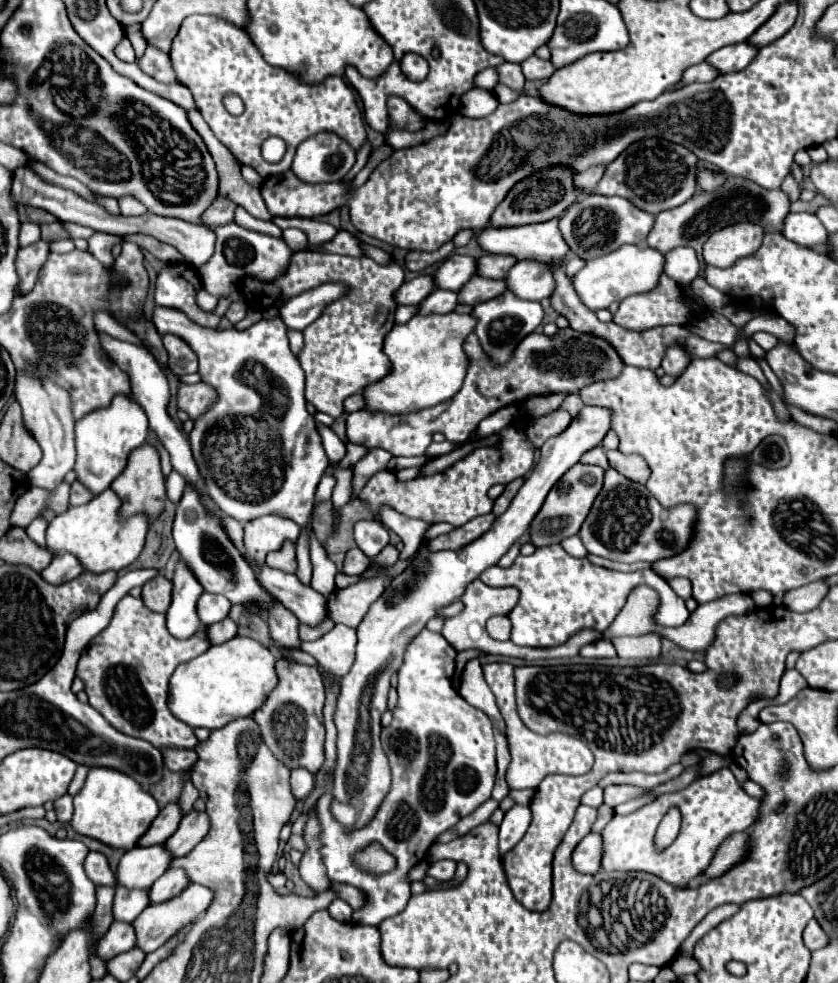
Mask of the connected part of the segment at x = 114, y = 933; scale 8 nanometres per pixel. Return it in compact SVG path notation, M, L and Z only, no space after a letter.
M113 922L107 934L97 942L95 946L95 956L101 960L111 960L113 956L127 952L129 948L135 946L135 930L131 924L125 922Z

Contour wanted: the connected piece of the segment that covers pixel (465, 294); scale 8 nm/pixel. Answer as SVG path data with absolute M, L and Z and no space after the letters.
M473 276L459 292L457 292L457 304L469 304L475 306L479 302L491 300L497 294L505 292L505 280L489 280L481 276Z

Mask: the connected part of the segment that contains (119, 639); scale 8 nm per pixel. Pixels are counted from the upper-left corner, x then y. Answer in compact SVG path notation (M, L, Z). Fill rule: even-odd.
M123 596L109 626L101 630L77 664L77 678L83 680L89 704L121 734L147 740L157 750L195 748L193 728L173 718L167 708L167 684L173 670L203 654L209 648L205 632L199 630L189 640L177 640L167 632L165 616L151 612L141 598Z

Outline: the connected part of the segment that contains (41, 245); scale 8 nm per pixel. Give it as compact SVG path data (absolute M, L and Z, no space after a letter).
M43 240L35 242L33 246L19 248L17 260L15 260L17 274L19 274L19 284L15 290L17 296L29 294L33 290L35 280L37 280L37 272L41 268L41 262L45 262L47 254L49 254L49 242L43 242Z

